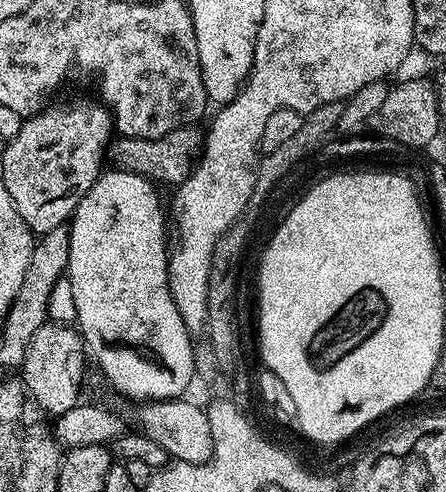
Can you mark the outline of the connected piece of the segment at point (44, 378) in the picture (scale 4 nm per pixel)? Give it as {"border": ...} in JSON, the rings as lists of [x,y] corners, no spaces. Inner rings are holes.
{"border":[[[48,322],[41,326],[41,330],[37,330],[37,334],[33,334],[21,365],[21,379],[28,397],[33,401],[34,407],[36,409],[38,409],[37,407],[44,408],[49,414],[48,417],[54,418],[65,414],[65,410],[73,410],[76,404],[80,403],[79,387],[83,384],[84,348],[82,336],[71,326]]]}

